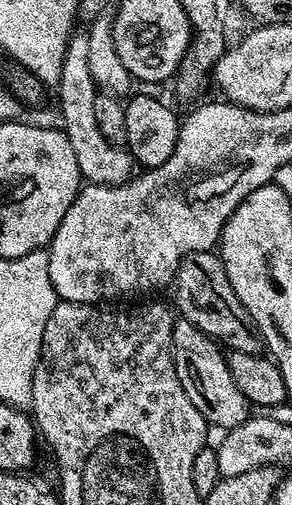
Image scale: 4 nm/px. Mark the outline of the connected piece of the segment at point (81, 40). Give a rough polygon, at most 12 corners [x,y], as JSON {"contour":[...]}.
{"contour":[[86,33],[68,40],[57,89],[80,175],[120,186],[137,170],[93,113]]}

